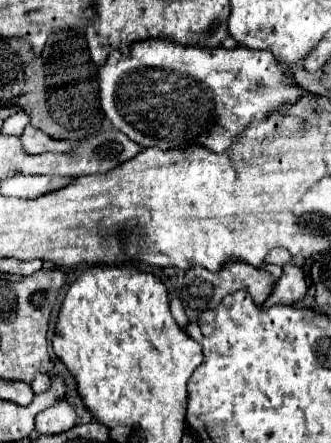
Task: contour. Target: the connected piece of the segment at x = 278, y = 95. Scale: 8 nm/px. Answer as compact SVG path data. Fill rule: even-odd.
M153 37L153 39L143 39L133 43L133 47L129 47L129 55L121 53L119 49L113 51L107 57L107 63L103 63L97 71L99 77L99 101L101 101L101 109L105 113L105 119L109 123L113 123L115 129L123 131L131 141L139 143L141 147L161 147L161 149L173 149L173 147L189 147L189 145L201 145L211 153L219 153L225 151L229 147L229 143L237 137L237 133L249 125L251 117L257 119L265 119L265 115L269 115L271 111L281 109L285 103L293 103L297 101L297 97L301 97L305 91L301 87L295 85L295 81L291 79L291 73L287 73L269 51L255 51L255 49L247 49L247 47L235 47L235 49L223 49L223 47L215 47L215 49L207 49L207 47L187 47L187 45L179 45L173 43L173 39L163 39L163 37Z

